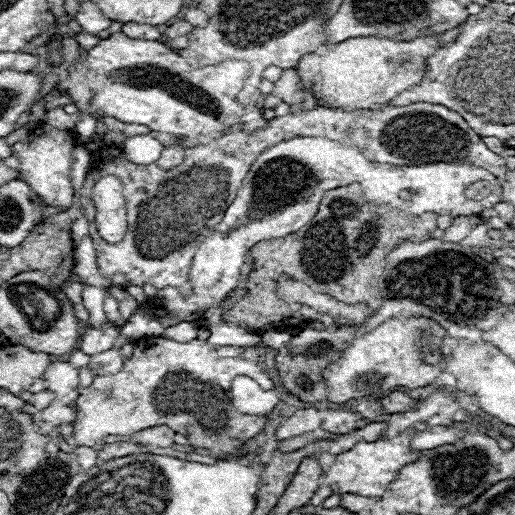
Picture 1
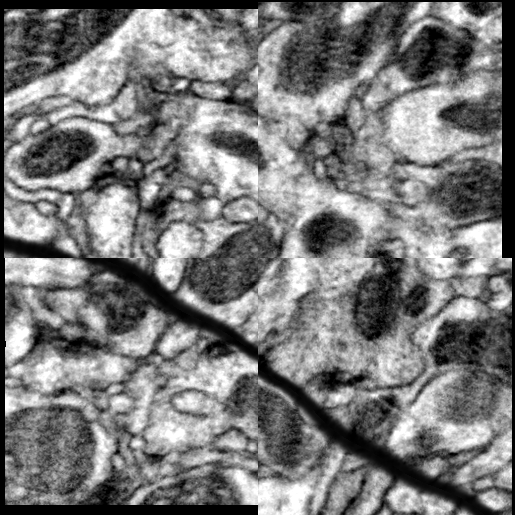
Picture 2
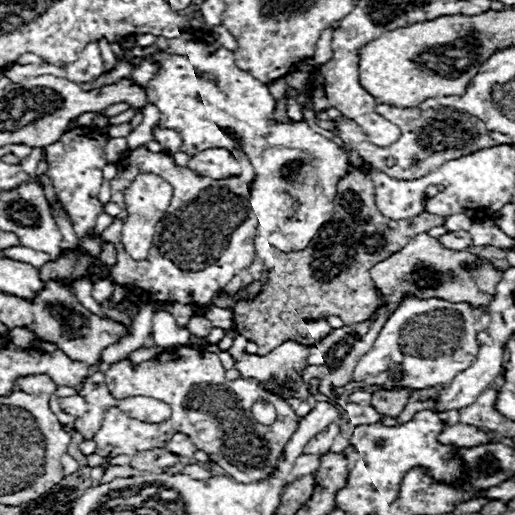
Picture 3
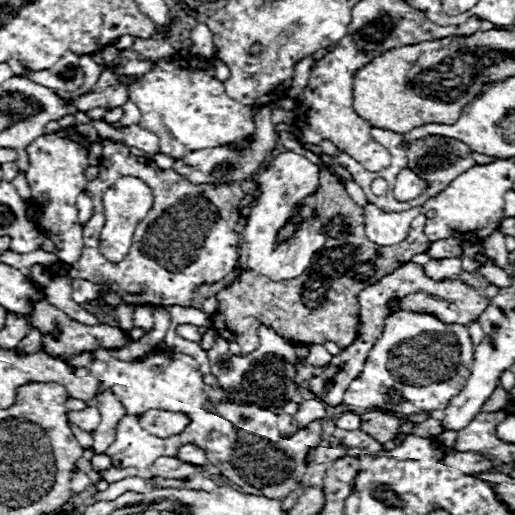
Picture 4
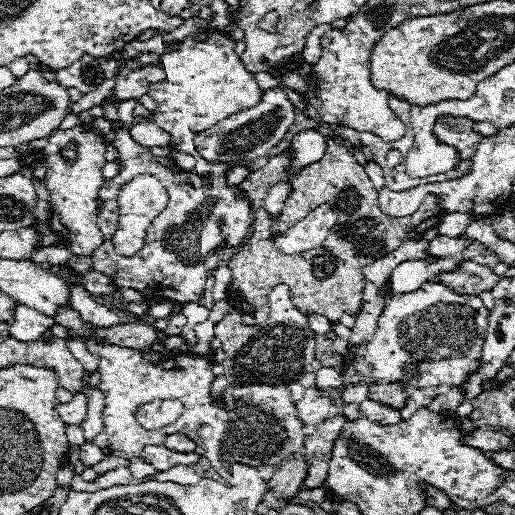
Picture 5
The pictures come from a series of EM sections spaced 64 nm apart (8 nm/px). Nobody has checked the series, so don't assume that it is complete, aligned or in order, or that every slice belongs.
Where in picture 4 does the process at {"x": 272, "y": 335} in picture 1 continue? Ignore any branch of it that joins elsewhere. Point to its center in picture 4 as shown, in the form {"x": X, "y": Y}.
{"x": 318, "y": 356}

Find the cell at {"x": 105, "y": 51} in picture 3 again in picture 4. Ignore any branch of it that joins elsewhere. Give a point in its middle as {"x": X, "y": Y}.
{"x": 92, "y": 71}

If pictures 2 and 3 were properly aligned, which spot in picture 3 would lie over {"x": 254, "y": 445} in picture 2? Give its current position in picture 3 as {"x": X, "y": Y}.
{"x": 200, "y": 452}

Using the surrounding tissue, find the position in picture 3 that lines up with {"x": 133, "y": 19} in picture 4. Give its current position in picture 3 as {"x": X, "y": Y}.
{"x": 155, "y": 16}

